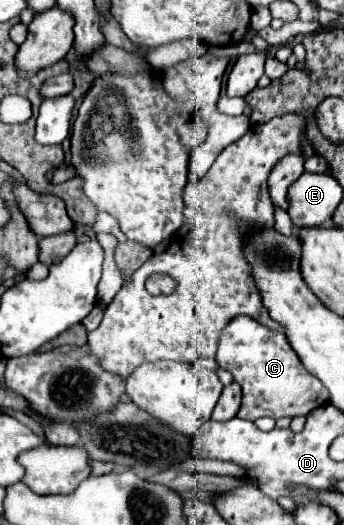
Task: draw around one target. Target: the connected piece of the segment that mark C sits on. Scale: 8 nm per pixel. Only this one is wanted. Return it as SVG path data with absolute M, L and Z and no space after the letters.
M248 316L234 318L220 336L216 362L220 368L232 372L234 380L242 386L242 404L238 418L258 420L262 416L282 418L282 416L306 416L310 410L328 402L328 392L316 376L306 372L298 354L290 348L290 342L282 332L274 332L258 324Z

